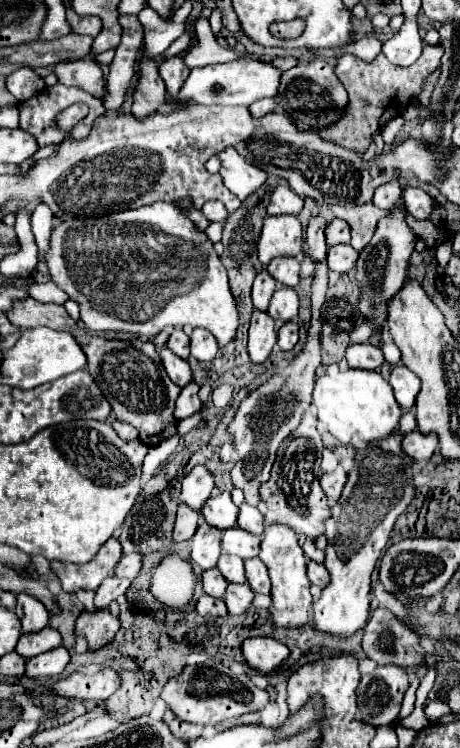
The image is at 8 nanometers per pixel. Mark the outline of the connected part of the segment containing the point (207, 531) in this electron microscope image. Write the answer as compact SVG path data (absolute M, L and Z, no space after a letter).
M202 524L196 534L190 540L190 548L192 548L192 560L202 568L202 570L210 570L216 568L216 562L220 558L220 540L222 540L222 530L210 526L210 524Z

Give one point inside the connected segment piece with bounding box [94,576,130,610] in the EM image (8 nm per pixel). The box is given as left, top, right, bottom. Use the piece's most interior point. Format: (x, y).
(111, 588)

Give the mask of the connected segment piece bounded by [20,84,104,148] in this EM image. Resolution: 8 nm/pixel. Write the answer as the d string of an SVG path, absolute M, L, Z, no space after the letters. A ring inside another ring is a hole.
M64 84L50 86L50 88L46 88L46 90L42 90L40 94L32 96L30 100L22 102L22 104L20 104L20 128L26 130L26 132L30 132L30 134L36 138L36 142L38 142L40 148L42 148L42 146L50 146L50 144L60 144L60 142L66 138L66 132L62 132L62 130L58 130L58 128L54 126L54 118L56 118L58 112L62 112L64 108L68 108L68 106L74 104L74 102L84 102L84 104L88 104L88 108L90 108L88 116L70 132L70 136L76 136L78 140L84 140L84 138L90 134L94 120L104 114L104 106L102 106L102 102L100 102L96 96L88 94L86 90L82 90L82 88L70 88L70 86L64 86Z

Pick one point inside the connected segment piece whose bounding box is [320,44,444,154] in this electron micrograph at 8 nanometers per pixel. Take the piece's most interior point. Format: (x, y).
(378, 92)

